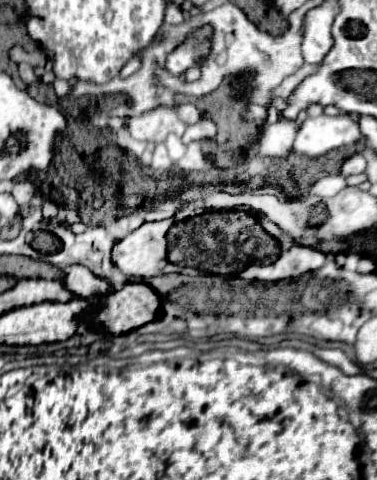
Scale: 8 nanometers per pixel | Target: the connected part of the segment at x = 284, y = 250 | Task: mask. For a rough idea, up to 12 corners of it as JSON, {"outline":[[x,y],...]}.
{"outline":[[283,233],[277,261],[239,273],[249,281],[279,281],[317,271],[325,253],[299,247]]}

